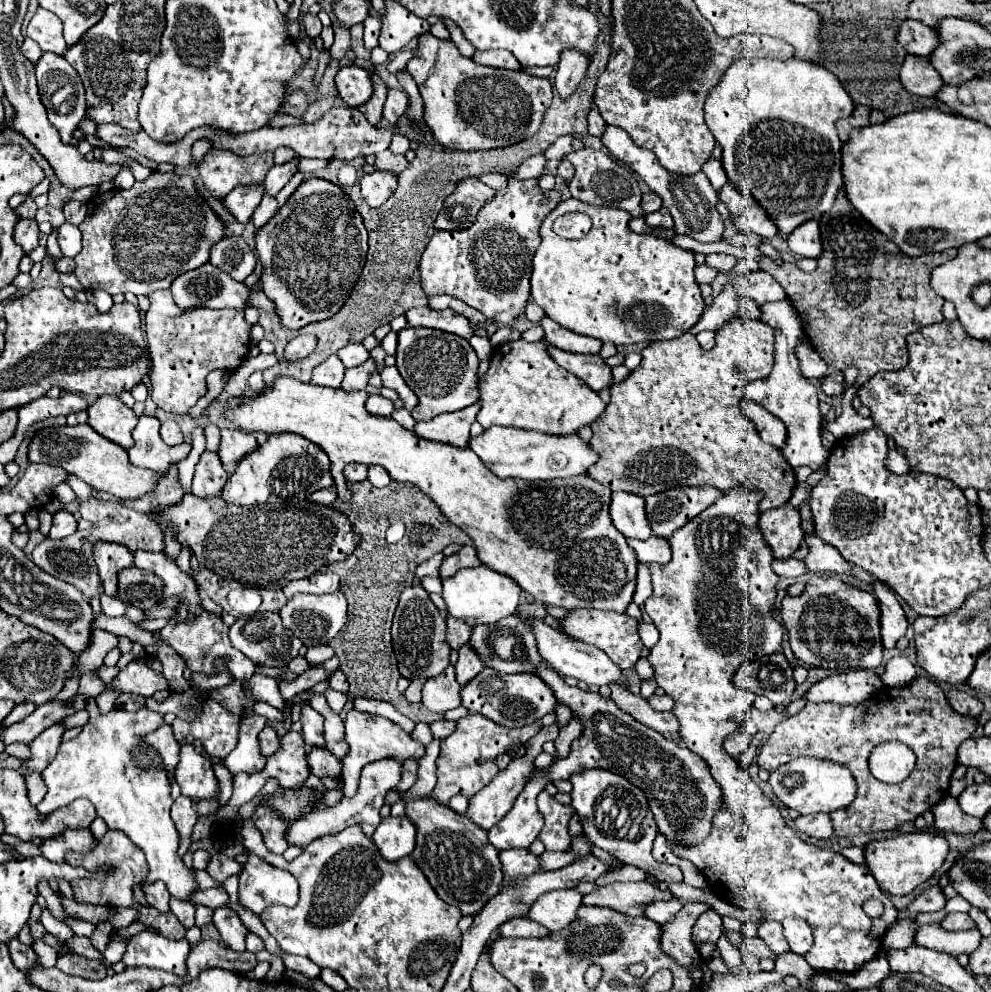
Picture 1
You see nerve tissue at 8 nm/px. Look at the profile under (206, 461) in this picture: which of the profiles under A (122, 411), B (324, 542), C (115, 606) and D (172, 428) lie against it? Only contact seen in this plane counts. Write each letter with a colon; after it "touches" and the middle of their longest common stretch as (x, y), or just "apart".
A: apart
B: touches (204, 498)
C: apart
D: apart

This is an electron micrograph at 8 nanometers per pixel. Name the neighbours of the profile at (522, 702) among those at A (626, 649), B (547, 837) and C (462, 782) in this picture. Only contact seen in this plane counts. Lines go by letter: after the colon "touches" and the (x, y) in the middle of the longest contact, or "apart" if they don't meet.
A: apart
B: apart
C: touches (500, 723)

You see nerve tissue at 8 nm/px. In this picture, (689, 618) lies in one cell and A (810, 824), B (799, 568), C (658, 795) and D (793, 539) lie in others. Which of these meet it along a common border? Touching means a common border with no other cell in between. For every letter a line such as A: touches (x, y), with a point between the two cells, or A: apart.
A: touches (798, 832)
B: touches (773, 569)
C: touches (719, 788)
D: touches (763, 536)

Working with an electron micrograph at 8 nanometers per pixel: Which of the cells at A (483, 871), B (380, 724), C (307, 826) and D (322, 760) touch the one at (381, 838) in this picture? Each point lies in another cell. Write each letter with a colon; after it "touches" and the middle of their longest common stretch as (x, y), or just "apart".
A: touches (415, 832)
B: apart
C: touches (376, 828)
D: apart

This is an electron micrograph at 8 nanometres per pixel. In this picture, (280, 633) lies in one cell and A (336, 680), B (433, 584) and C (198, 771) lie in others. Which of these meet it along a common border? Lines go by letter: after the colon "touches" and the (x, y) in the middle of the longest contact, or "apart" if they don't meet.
A: apart
B: apart
C: apart

